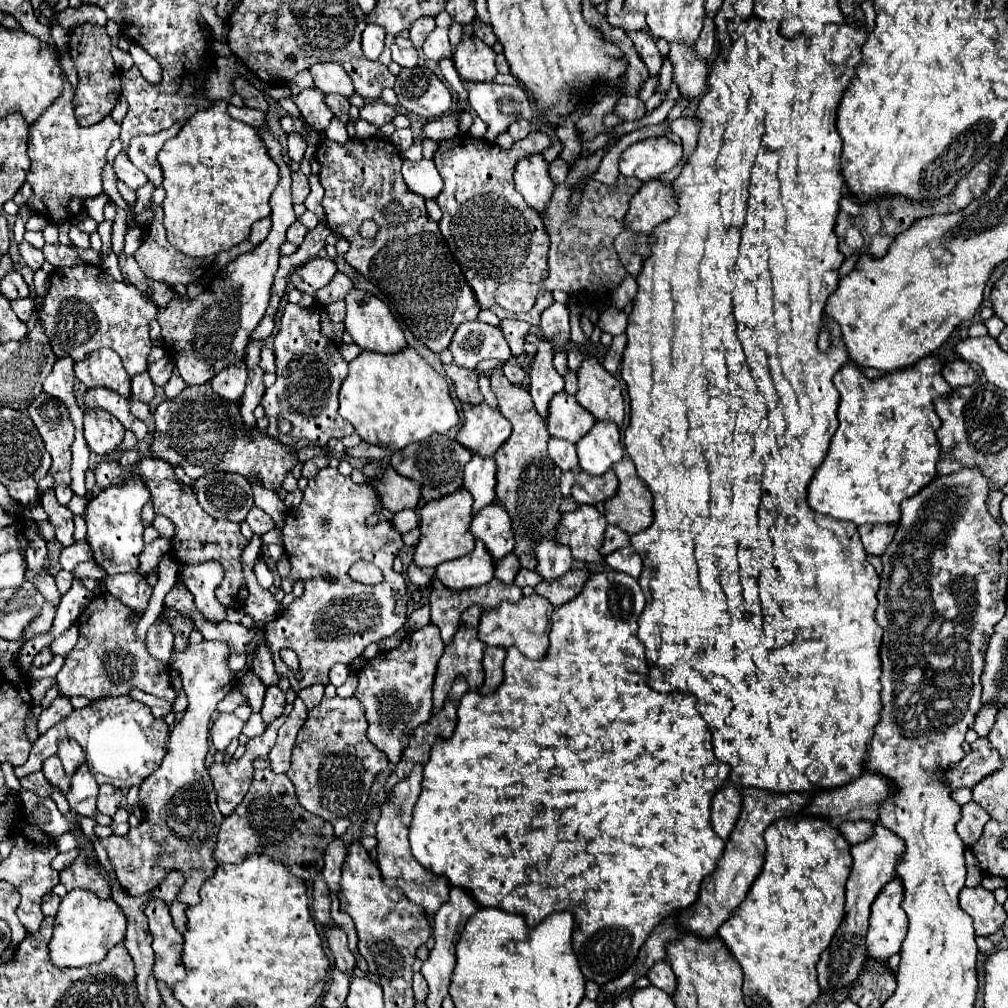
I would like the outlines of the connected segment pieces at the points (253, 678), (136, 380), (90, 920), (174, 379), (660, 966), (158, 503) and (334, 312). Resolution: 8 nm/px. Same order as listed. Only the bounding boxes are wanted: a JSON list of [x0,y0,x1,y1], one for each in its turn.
[[237,672,265,712],[131,372,153,402],[49,888,127,968],[163,370,187,398],[645,960,677,996],[137,458,247,608],[327,300,345,322]]

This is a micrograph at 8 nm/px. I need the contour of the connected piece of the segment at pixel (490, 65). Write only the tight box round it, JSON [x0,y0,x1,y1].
[453,34,497,82]

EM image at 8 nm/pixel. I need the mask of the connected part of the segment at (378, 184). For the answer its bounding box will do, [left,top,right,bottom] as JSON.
[315,136,481,352]

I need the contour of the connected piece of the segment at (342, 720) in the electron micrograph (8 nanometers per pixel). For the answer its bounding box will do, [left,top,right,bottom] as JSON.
[287,698,389,836]

